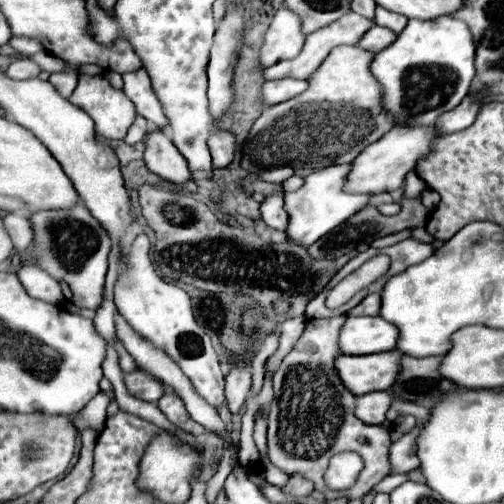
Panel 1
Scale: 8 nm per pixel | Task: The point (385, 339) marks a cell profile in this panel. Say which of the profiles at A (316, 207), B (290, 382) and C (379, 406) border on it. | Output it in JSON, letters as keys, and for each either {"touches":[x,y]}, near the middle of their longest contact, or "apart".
{"A":"apart","B":{"touches":[338,337]},"C":"apart"}

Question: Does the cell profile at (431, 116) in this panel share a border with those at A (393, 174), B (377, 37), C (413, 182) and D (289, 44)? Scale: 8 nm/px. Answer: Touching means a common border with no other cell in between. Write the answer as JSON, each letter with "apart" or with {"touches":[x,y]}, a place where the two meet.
{"A":{"touches":[415,126]},"B":{"touches":[387,46]},"C":"apart","D":"apart"}

